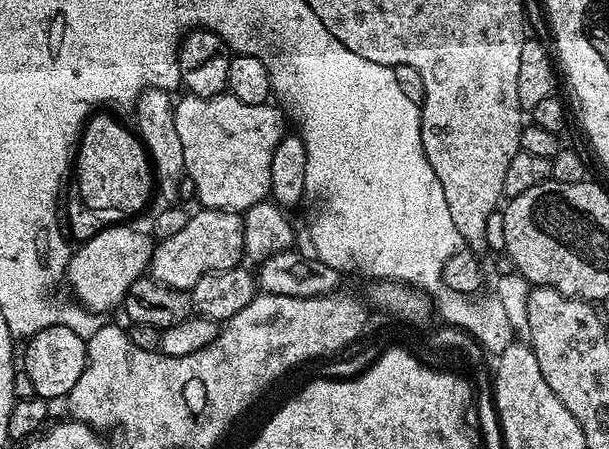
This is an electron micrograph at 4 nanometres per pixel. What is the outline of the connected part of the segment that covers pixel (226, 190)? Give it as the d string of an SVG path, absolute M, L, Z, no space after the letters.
M189 92L183 95L175 101L174 120L180 145L184 148L185 177L192 180L194 198L202 201L199 203L205 209L235 212L244 212L252 204L263 201L270 193L272 152L276 152L276 144L280 144L284 137L283 111L274 104L244 104L244 100L236 100L236 96L228 92L211 98L201 98Z

